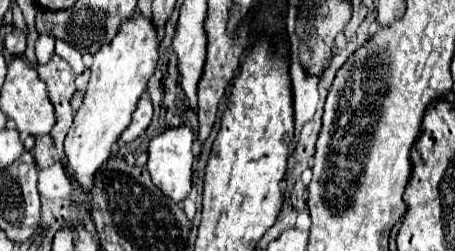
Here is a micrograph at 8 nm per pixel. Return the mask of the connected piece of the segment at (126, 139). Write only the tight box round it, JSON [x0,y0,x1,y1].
[120,95,152,143]

